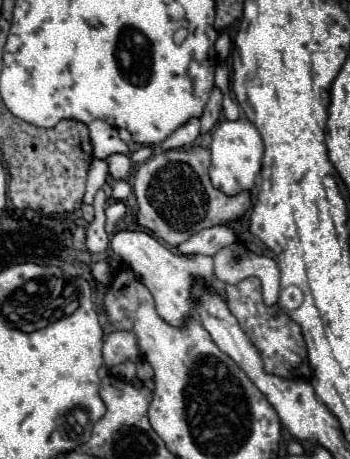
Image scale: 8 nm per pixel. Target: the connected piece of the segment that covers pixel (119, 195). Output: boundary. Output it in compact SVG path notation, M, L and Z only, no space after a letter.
M116 181L114 187L112 187L112 199L114 201L126 201L130 193L132 193L132 189L126 181Z

